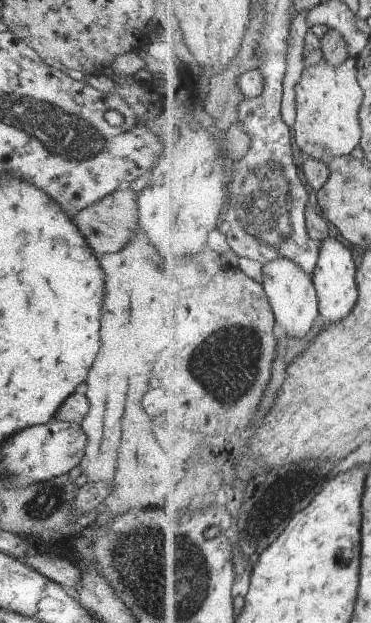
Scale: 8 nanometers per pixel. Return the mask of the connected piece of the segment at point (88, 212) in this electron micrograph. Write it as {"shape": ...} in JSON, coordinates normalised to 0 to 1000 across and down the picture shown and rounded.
{"shape":[[[356,297],[337,303],[310,305],[275,321],[226,332],[194,348],[197,358],[226,377],[256,413],[270,414],[283,408],[315,406],[348,387],[364,364],[364,313],[369,305]]]}

